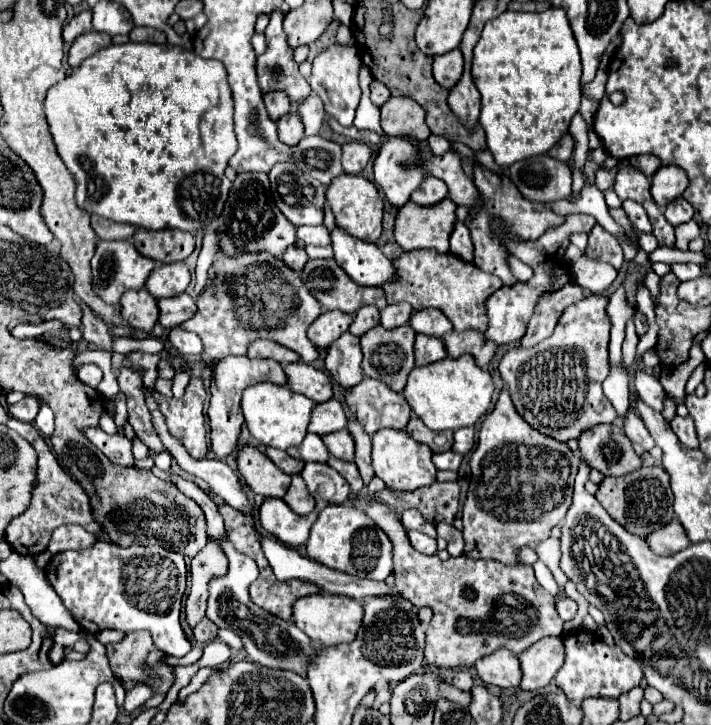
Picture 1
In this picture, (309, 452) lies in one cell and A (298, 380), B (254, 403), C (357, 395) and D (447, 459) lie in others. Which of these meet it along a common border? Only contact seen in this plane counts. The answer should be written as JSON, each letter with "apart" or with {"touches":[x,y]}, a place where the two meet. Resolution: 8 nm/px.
{"A":"apart","B":{"touches":[297,445]},"C":"apart","D":"apart"}

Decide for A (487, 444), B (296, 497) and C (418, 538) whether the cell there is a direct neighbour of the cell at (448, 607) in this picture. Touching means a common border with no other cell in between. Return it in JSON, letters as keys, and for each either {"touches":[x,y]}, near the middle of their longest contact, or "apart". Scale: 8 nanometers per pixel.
{"A":{"touches":[489,559]},"B":"apart","C":{"touches":[415,548]}}

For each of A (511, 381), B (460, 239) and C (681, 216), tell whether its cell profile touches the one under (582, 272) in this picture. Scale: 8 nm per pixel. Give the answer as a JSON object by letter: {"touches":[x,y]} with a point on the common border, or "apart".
{"A":{"touches":[596,293]},"B":"apart","C":"apart"}

